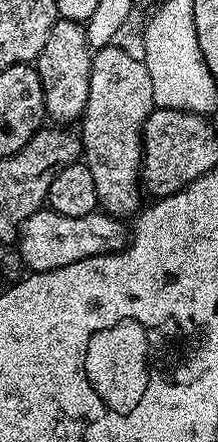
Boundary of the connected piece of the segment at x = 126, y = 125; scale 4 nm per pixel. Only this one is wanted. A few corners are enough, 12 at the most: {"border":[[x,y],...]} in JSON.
{"border":[[95,49],[78,137],[109,216],[141,211],[143,59]]}

